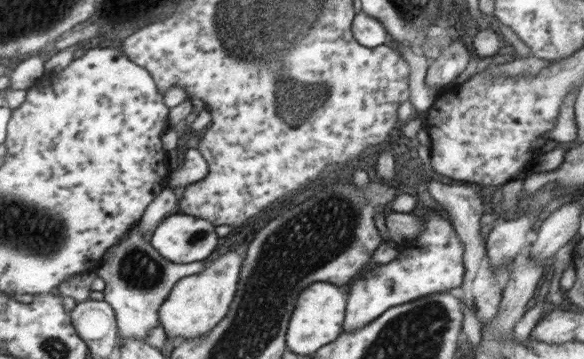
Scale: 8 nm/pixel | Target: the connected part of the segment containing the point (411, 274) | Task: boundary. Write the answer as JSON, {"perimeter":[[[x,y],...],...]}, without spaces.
{"perimeter":[[[425,214],[423,220],[424,229],[415,237],[414,249],[407,248],[407,242],[397,244],[400,249],[395,259],[379,266],[375,272],[363,272],[359,280],[350,282],[346,288],[345,331],[363,328],[363,324],[379,318],[391,306],[438,292],[455,292],[463,284],[465,247],[452,223],[435,214]]]}

